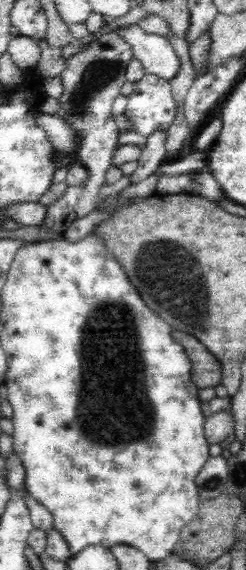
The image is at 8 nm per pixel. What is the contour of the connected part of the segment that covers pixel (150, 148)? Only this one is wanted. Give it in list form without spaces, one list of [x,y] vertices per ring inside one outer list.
[[[154,132],[146,137],[147,142],[137,160],[136,170],[131,174],[131,184],[148,178],[155,173],[158,166],[167,162],[166,138],[168,135],[163,132]]]

